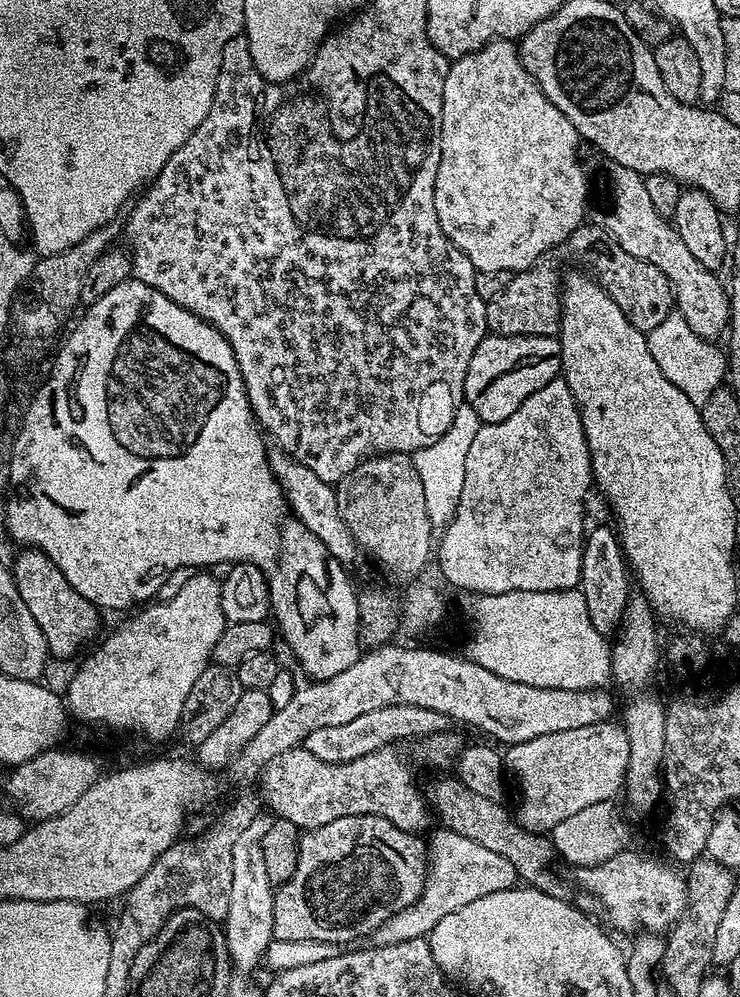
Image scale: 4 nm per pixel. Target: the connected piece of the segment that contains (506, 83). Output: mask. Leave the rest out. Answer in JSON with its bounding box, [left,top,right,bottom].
[434,40,588,274]

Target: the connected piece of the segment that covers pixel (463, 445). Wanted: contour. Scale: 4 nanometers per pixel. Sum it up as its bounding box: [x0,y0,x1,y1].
[415,402,482,522]

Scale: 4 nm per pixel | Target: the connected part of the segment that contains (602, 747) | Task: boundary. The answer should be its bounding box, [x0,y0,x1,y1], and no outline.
[504,720,630,833]

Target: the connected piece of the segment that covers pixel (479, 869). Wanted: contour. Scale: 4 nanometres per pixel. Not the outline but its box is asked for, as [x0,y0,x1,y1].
[374,830,517,944]

